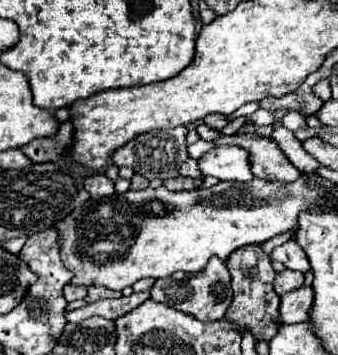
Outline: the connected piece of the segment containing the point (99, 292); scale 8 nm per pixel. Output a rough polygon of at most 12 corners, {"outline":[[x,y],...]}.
{"outline":[[89,287],[85,303],[99,301],[103,297],[123,295],[121,291],[107,287]]}

